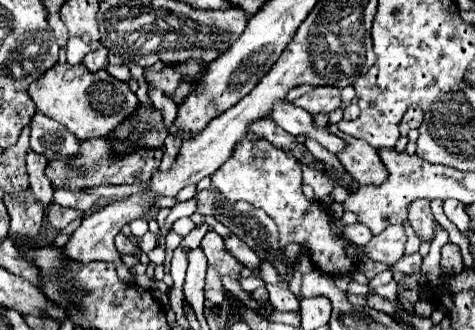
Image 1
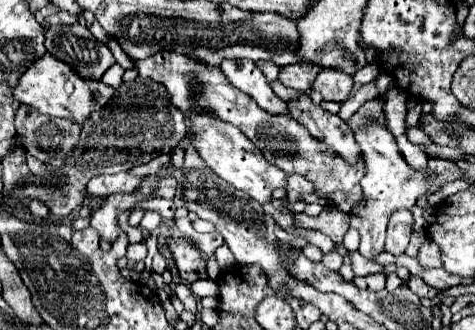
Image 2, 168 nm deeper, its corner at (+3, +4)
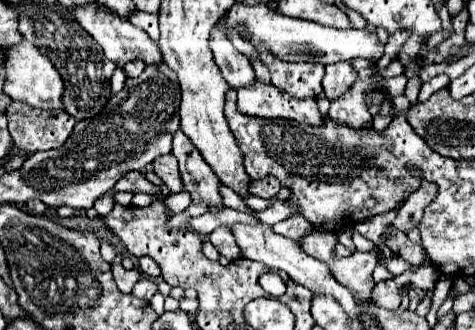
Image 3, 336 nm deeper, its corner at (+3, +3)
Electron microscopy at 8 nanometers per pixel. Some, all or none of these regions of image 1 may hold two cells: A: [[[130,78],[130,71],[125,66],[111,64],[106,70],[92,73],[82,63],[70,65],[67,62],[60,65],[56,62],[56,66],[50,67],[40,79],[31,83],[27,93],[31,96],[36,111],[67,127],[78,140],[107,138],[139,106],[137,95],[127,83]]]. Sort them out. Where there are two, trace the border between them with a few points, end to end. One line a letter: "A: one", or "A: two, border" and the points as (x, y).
A: two, border (104, 70), (119, 80), (126, 82)

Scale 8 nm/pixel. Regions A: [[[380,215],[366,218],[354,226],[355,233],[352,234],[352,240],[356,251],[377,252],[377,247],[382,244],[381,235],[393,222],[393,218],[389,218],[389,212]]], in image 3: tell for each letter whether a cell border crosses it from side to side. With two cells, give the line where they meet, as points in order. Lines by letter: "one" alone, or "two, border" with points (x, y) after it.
A: two, border (355, 232), (359, 232), (377, 246)

